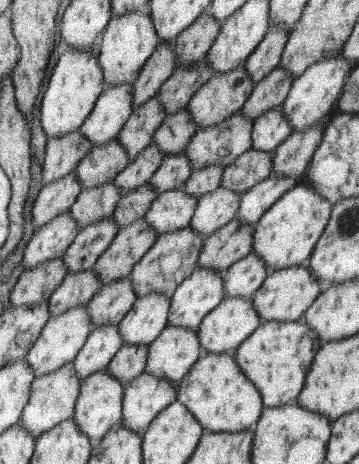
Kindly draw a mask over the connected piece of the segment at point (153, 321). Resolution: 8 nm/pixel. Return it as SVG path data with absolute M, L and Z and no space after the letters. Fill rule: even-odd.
M162 293L139 297L118 328L125 344L151 345L169 323L171 299Z

